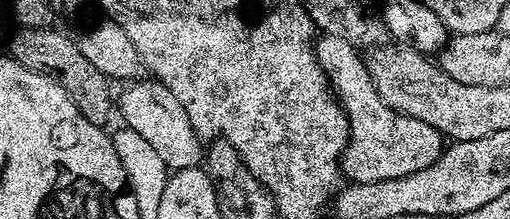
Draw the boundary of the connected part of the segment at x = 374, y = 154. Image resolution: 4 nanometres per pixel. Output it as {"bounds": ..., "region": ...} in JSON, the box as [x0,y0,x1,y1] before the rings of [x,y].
{"bounds":[314,35,445,183],"region":[[[323,35],[314,42],[315,57],[323,74],[327,76],[327,84],[335,95],[335,100],[347,116],[347,145],[343,148],[341,171],[346,180],[351,183],[373,183],[385,179],[397,179],[405,175],[413,175],[425,167],[429,167],[444,151],[445,138],[437,127],[425,123],[421,119],[413,119],[404,113],[396,113],[377,95],[373,87],[373,79],[367,70],[366,60],[361,56],[356,46],[350,45],[345,38],[337,35]]]}

